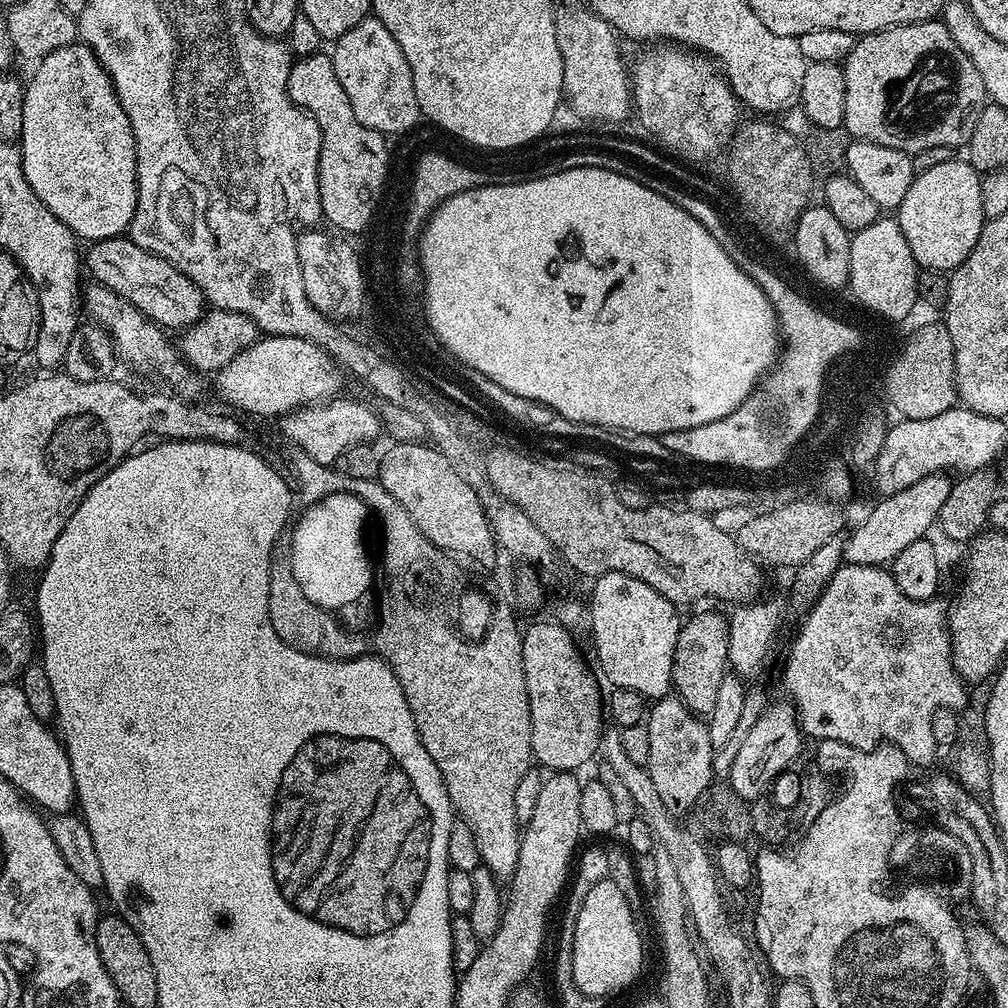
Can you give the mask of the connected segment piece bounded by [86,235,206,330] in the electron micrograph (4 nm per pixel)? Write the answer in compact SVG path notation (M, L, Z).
M127 235L97 240L89 243L87 248L87 275L89 272L92 275L91 279L95 283L106 286L110 290L114 290L114 294L126 298L126 302L130 302L130 306L137 308L146 320L150 320L154 324L159 324L165 330L171 330L171 328L183 330L204 317L206 301L202 290L198 290L198 286L194 286L191 278L182 270L178 270L173 266L166 258L162 258L158 254L150 254L150 250L142 250L142 246L138 246Z

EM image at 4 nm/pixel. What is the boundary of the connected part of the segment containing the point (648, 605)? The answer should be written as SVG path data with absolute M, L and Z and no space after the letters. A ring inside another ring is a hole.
M608 572L595 577L592 588L592 640L596 643L596 660L613 689L625 689L639 694L645 701L655 702L673 691L672 667L674 646L682 623L677 605L672 604L658 590L646 586L630 574Z

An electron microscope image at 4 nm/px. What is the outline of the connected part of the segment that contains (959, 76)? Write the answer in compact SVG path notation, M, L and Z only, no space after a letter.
M943 19L923 20L917 24L896 24L893 28L883 28L877 32L863 33L857 39L856 45L850 50L850 54L842 61L844 69L844 81L846 82L846 108L844 110L843 129L849 137L857 140L869 140L882 146L890 146L894 150L902 150L909 154L915 154L922 150L930 150L934 146L946 146L953 150L958 146L967 145L970 134L974 134L974 122L978 122L978 114L986 103L986 93L982 74L978 74L978 66L962 54L962 49L958 47L958 42L950 38L950 30L944 25Z

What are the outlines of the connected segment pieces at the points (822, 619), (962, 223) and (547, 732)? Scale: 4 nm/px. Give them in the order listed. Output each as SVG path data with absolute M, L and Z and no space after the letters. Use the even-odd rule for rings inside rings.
M845 563L830 578L823 591L807 609L804 621L792 640L792 649L788 652L788 661L784 664L784 688L789 692L791 703L796 710L796 719L800 722L801 733L805 737L813 736L813 741L833 740L842 742L846 748L862 748L871 750L887 742L893 748L900 748L907 758L909 765L928 764L938 755L938 749L934 742L934 730L932 719L939 708L963 709L970 695L956 667L952 665L952 643L948 637L948 618L946 615L945 601L940 598L930 600L911 600L898 590L891 571L887 567L874 564L850 564Z
M953 158L938 166L930 166L930 170L919 173L913 179L910 190L906 190L906 198L902 198L900 203L898 219L902 234L906 234L906 242L910 242L910 254L921 269L933 268L935 272L948 274L959 264L966 262L986 223L980 189L981 179L981 173L974 171L964 158Z
M558 622L553 624L532 624L529 628L523 629L522 635L524 641L522 642L522 666L524 667L524 673L526 674L526 690L528 691L528 697L530 698L530 718L532 719L532 755L535 763L545 764L548 770L552 772L570 772L575 773L576 768L580 768L592 755L597 755L600 738L606 727L606 712L602 707L602 698L600 702L600 688L596 685L596 680L592 677L592 672L588 669L586 661L580 657L580 648L576 645L576 640L571 636L569 629L564 627Z

